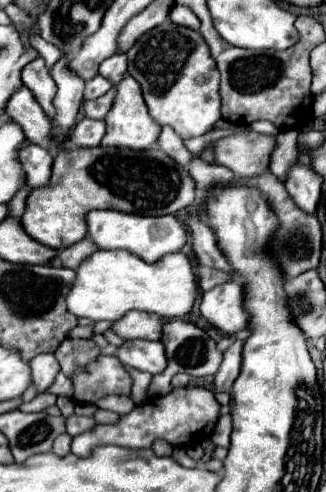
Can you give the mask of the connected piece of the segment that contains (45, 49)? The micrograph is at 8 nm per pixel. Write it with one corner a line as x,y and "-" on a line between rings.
32,36
29,41
31,46
38,51
49,68
60,59
61,51
55,45
44,41
40,36

